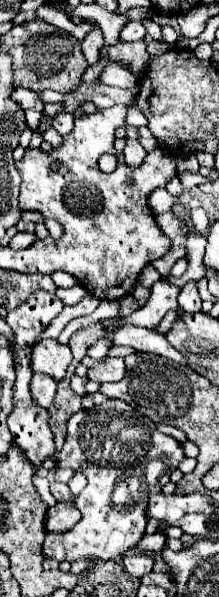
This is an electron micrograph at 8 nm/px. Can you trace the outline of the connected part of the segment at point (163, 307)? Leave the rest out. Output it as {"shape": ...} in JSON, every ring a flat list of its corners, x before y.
{"shape":[[158,280,156,284,152,284,152,294,150,294,150,300,146,302,146,306,142,306,128,318,115,318,115,322,103,322,103,325,107,327,134,324,134,326,142,326,148,330,156,330,160,320,164,318,164,314,178,306,178,302,176,302,178,294,180,294,180,290,176,286,170,286,166,280]]}

